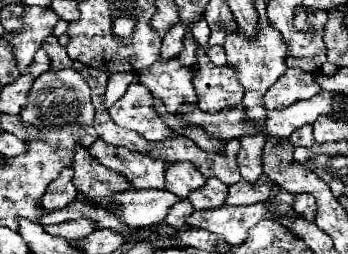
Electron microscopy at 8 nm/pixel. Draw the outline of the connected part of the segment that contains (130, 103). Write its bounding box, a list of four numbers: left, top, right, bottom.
[109,83,177,141]

